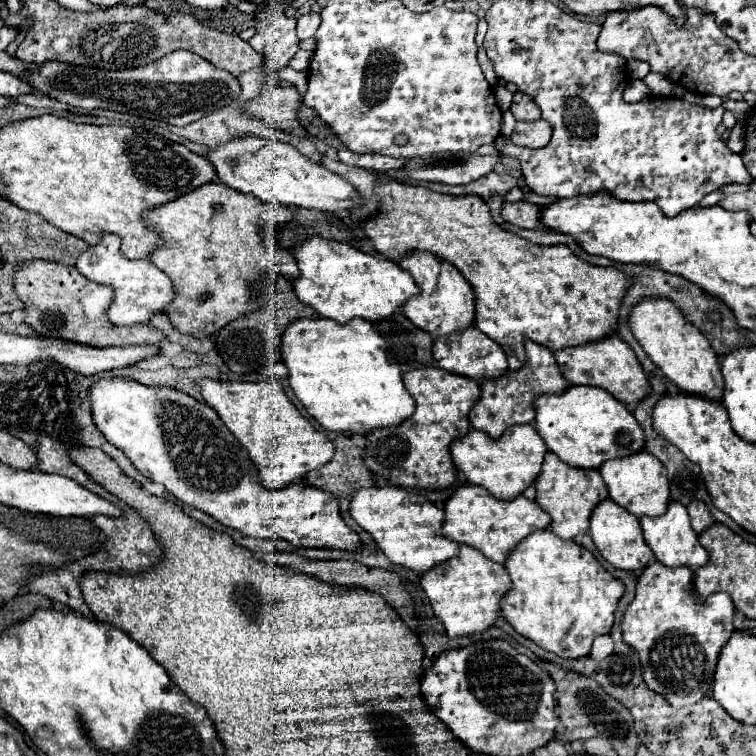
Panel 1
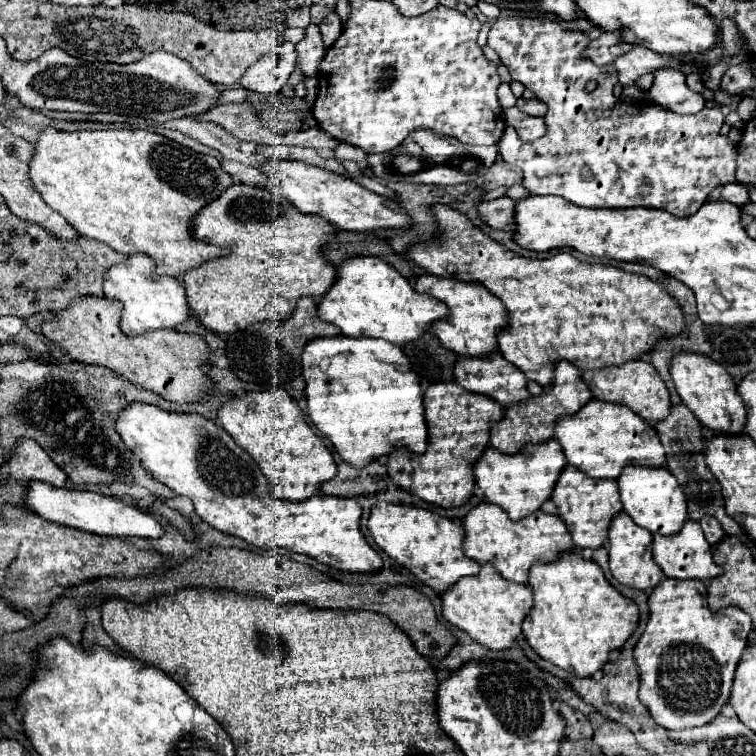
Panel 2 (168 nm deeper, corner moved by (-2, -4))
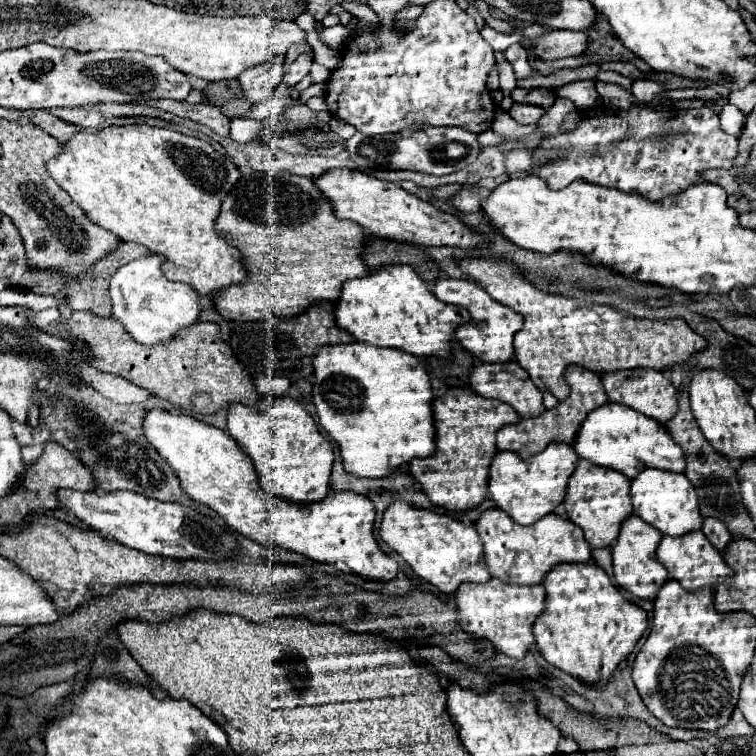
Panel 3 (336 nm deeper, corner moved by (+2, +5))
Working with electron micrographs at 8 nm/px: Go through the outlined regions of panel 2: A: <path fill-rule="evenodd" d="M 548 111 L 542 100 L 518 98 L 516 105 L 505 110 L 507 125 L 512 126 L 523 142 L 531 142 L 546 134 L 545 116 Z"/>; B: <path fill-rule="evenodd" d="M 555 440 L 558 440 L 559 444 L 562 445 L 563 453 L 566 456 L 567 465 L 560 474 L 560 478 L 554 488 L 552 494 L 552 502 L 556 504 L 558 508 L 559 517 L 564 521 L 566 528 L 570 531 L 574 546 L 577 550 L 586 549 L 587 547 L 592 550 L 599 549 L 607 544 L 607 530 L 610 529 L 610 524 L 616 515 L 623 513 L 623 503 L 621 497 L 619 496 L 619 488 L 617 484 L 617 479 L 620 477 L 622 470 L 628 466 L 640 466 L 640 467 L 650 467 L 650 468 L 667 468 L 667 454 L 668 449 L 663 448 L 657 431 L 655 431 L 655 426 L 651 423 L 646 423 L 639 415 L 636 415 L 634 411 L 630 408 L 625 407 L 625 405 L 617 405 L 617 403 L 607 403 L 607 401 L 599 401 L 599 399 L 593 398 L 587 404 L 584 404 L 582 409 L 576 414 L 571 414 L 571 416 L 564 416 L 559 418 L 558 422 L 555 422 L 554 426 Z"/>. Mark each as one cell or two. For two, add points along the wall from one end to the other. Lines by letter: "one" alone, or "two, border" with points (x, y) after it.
A: two, border (514, 106), (528, 114), (544, 116)
B: two, border (567, 464), (572, 464), (592, 477), (616, 480)

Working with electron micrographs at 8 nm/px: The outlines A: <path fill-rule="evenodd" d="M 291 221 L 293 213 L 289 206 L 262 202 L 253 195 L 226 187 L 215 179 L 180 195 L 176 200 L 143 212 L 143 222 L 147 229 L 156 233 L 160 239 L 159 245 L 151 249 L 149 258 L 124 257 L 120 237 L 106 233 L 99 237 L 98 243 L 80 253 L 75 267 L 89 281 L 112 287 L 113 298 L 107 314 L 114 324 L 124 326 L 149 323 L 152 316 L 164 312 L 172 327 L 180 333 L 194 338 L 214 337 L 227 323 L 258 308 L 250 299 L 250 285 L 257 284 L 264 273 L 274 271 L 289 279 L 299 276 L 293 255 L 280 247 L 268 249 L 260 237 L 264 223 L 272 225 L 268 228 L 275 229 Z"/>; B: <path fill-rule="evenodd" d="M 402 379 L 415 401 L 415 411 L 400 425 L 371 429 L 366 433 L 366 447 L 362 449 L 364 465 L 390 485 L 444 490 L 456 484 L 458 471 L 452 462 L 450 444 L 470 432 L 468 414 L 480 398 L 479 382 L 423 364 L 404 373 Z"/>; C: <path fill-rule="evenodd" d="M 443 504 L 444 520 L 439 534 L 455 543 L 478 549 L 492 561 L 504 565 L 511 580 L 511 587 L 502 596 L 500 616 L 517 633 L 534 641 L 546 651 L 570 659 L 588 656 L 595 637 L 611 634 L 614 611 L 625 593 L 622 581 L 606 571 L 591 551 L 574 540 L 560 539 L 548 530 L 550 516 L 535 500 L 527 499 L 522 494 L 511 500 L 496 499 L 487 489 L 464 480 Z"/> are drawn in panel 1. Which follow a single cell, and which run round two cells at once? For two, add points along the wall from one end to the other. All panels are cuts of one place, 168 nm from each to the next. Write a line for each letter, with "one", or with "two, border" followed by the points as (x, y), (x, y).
A: two, border (148, 259), (169, 278), (172, 285), (172, 299), (166, 305), (164, 311)
B: one
C: two, border (547, 528), (540, 528), (530, 532), (505, 557), (503, 563)

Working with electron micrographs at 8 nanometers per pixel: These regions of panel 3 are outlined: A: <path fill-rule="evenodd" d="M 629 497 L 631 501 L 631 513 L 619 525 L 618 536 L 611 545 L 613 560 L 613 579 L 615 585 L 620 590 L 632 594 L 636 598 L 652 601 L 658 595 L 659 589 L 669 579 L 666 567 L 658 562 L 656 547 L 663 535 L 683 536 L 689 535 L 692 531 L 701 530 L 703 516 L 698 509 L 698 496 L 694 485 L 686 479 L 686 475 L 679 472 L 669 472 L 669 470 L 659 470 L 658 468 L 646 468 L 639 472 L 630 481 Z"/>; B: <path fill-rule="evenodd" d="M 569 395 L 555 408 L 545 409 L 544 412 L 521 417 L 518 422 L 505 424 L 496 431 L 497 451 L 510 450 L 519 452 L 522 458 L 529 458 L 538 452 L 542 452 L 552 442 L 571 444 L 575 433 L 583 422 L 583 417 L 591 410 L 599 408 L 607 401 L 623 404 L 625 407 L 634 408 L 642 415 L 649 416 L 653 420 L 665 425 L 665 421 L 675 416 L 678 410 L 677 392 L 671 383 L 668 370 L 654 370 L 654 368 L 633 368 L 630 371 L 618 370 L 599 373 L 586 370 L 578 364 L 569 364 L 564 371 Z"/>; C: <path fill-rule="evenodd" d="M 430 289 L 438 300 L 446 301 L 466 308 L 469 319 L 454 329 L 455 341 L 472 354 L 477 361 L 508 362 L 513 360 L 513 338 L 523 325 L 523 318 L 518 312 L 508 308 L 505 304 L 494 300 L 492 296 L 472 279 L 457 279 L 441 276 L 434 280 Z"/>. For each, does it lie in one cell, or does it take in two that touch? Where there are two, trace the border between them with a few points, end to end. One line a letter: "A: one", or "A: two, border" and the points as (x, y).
A: two, border (632, 514), (641, 517), (651, 526), (655, 527), (662, 535)
B: two, border (601, 375), (601, 386), (608, 400)
C: one

